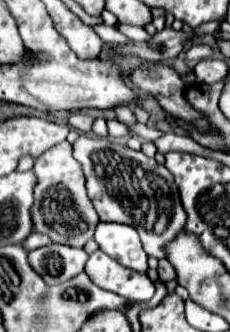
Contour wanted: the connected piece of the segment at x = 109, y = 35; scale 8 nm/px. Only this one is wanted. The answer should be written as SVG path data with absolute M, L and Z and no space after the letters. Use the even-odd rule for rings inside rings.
M105 23L95 25L93 29L103 42L116 44L126 44L129 42L125 35L114 29L113 26L108 26Z

